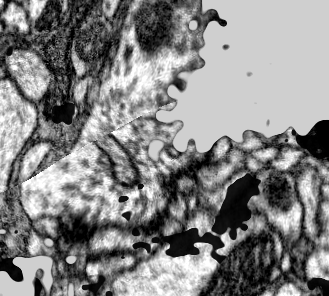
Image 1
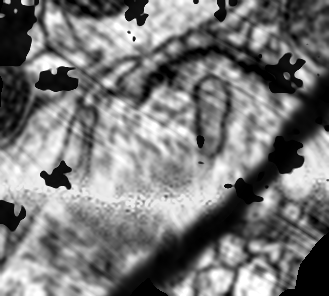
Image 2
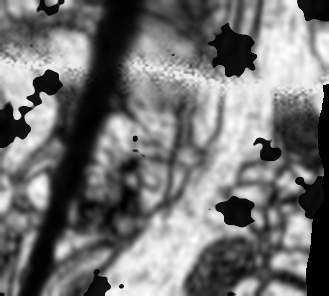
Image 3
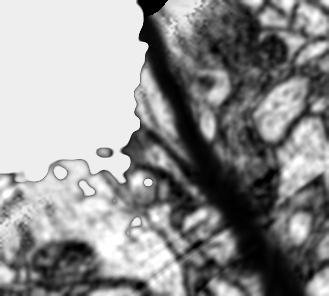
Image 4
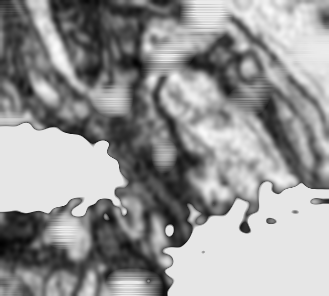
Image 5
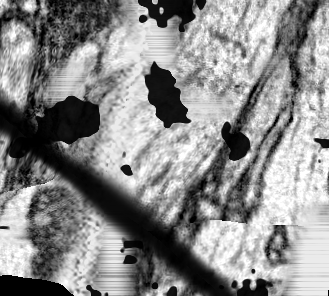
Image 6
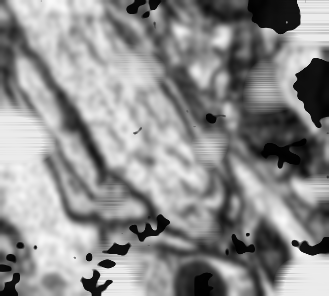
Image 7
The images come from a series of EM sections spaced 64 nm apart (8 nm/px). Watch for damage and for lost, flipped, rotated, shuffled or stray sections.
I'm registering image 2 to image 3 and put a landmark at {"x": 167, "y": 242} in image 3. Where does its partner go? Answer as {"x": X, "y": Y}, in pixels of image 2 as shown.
{"x": 143, "y": 30}

